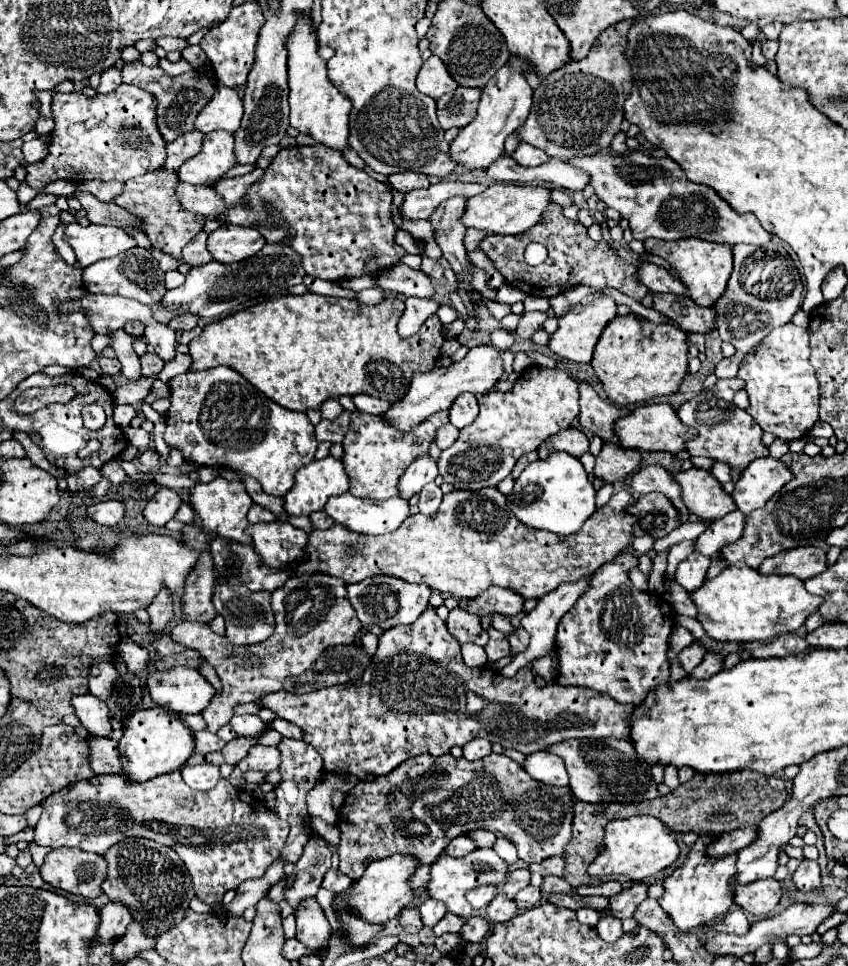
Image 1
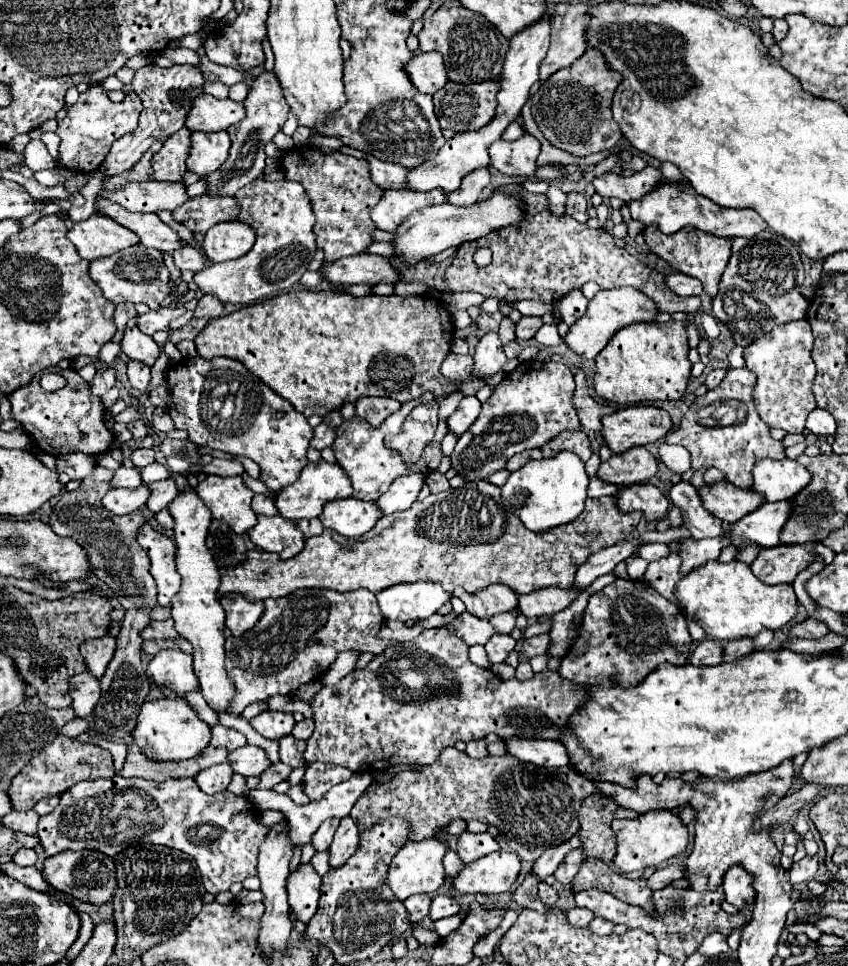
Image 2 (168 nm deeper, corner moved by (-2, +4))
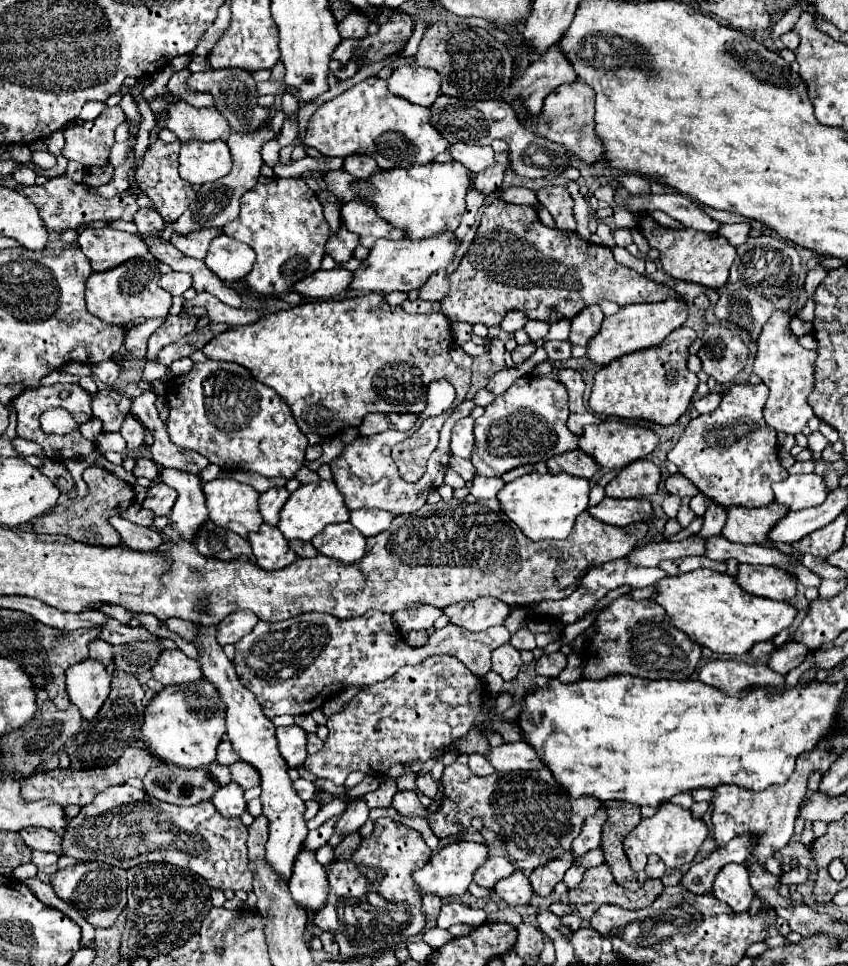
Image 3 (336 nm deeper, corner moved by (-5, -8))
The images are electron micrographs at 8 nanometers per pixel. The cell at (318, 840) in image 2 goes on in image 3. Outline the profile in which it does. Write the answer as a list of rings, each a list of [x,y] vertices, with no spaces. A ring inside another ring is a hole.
[[[353,797],[353,801],[347,807],[347,811],[339,819],[337,829],[343,829],[347,833],[355,833],[367,821],[367,815],[369,815],[369,807],[365,805],[363,797]]]

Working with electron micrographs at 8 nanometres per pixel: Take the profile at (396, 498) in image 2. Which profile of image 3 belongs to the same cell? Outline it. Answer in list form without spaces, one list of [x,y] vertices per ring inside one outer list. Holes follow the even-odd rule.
[[[369,509],[369,511],[351,511],[351,519],[349,519],[359,531],[363,537],[373,537],[381,531],[385,531],[391,521],[393,521],[393,515],[381,511],[381,509]]]

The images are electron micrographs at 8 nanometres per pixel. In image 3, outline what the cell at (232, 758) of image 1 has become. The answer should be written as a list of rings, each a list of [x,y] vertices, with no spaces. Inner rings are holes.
[[[157,763],[143,779],[145,791],[165,803],[173,805],[197,805],[201,801],[207,801],[213,797],[213,793],[219,789],[215,781],[209,781],[209,775],[205,769],[177,769],[175,765],[169,763]]]

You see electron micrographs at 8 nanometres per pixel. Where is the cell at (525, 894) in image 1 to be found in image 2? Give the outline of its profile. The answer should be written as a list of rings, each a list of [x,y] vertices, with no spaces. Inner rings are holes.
[[[540,883],[540,885],[538,885],[538,897],[542,899],[542,903],[544,903],[546,907],[552,907],[552,905],[556,903],[556,899],[558,899],[558,893],[556,893],[556,889],[550,887],[548,883]]]

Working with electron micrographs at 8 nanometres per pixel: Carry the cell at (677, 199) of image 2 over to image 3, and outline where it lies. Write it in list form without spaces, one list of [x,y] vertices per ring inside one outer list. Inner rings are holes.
[[[737,223],[737,225],[721,225],[719,235],[723,235],[733,247],[741,245],[743,241],[749,239],[751,235],[751,227],[747,223]]]

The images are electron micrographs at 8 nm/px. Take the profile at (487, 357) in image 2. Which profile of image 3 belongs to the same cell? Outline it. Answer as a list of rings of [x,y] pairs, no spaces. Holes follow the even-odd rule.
[[[493,339],[491,343],[489,343],[489,355],[491,355],[491,361],[495,363],[495,365],[505,365],[505,361],[503,361],[503,353],[505,353],[505,345],[503,345],[503,341],[501,339]]]

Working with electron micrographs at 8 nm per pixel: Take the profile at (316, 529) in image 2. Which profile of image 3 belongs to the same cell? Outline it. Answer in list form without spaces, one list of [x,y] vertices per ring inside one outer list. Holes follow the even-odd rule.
[[[291,541],[289,547],[295,551],[297,557],[315,557],[317,551],[313,549],[311,543],[303,543],[303,541]]]

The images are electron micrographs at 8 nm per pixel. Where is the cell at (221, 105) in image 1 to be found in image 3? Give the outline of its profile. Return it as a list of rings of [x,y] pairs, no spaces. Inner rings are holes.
[[[175,101],[167,105],[165,109],[167,119],[155,129],[155,135],[161,129],[173,131],[179,141],[189,139],[201,139],[201,141],[215,141],[215,139],[227,139],[231,135],[227,119],[217,113],[213,107],[193,107],[187,101]]]

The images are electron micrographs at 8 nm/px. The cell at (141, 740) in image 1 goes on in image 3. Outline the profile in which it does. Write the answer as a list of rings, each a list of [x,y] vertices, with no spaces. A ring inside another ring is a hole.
[[[201,677],[191,685],[163,687],[149,701],[141,727],[141,739],[161,761],[183,769],[201,769],[215,761],[215,751],[223,741],[225,731],[225,703],[221,701],[217,689]]]

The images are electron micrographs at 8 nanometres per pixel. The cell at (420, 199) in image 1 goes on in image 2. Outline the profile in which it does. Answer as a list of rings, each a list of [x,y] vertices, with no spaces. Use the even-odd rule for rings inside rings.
[[[434,189],[434,191],[386,191],[382,201],[372,209],[372,219],[378,229],[384,231],[394,231],[400,227],[400,223],[414,213],[416,209],[428,207],[428,205],[440,205],[444,201],[444,191]]]

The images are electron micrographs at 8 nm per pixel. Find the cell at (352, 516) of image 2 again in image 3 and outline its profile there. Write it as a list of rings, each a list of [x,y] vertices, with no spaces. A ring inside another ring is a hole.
[[[349,523],[341,525],[327,525],[321,535],[313,537],[313,547],[331,559],[337,559],[341,563],[355,563],[361,559],[365,551],[365,537],[353,529]]]

